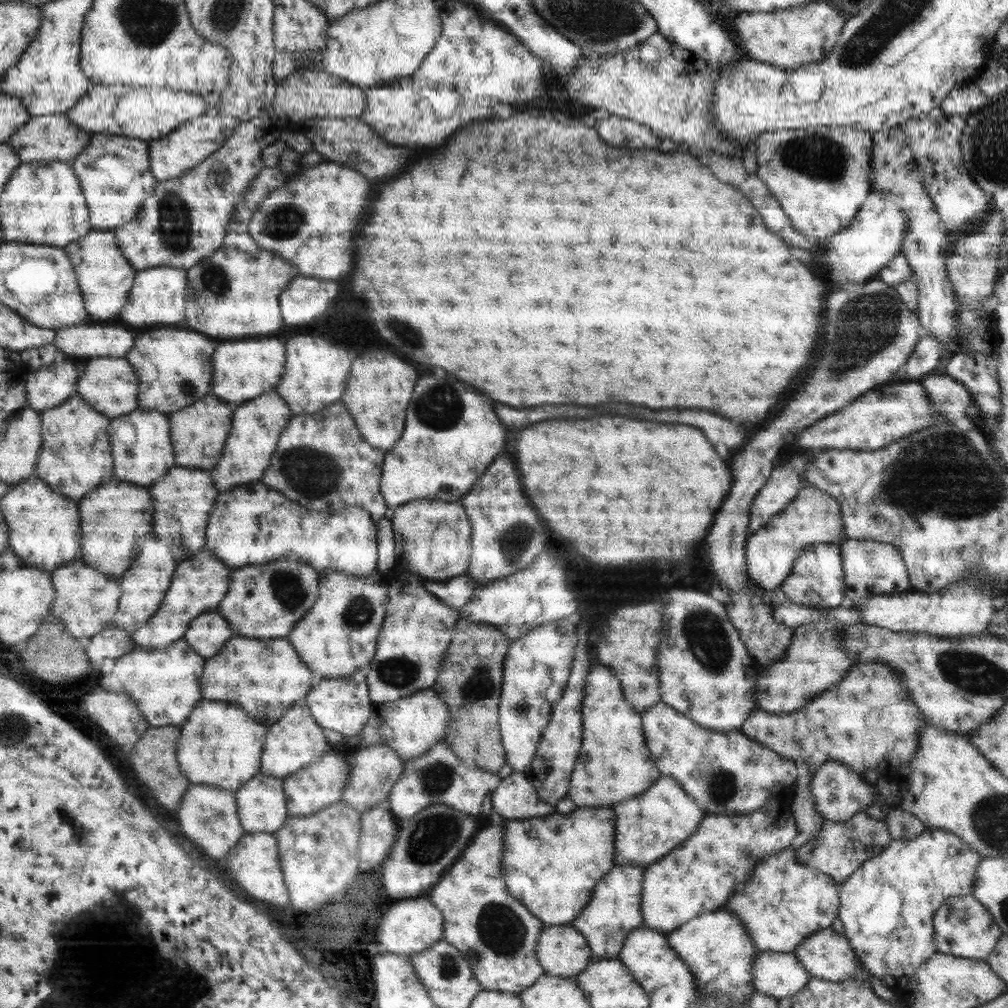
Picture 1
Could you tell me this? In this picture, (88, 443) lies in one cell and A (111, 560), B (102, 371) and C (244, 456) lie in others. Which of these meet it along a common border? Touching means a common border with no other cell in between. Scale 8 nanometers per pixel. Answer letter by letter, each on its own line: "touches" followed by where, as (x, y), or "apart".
A: touches (88, 491)
B: touches (91, 407)
C: apart

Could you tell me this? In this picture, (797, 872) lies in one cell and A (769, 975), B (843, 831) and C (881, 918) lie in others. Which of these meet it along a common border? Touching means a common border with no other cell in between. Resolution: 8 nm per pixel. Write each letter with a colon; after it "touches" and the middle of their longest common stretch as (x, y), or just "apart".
A: touches (774, 951)
B: touches (813, 869)
C: touches (837, 899)

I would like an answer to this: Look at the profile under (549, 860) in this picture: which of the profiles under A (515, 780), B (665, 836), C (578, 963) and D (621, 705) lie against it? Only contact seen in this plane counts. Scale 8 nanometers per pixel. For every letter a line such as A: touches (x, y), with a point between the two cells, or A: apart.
A: touches (529, 817)
B: touches (612, 834)
C: touches (556, 924)
D: touches (593, 807)

